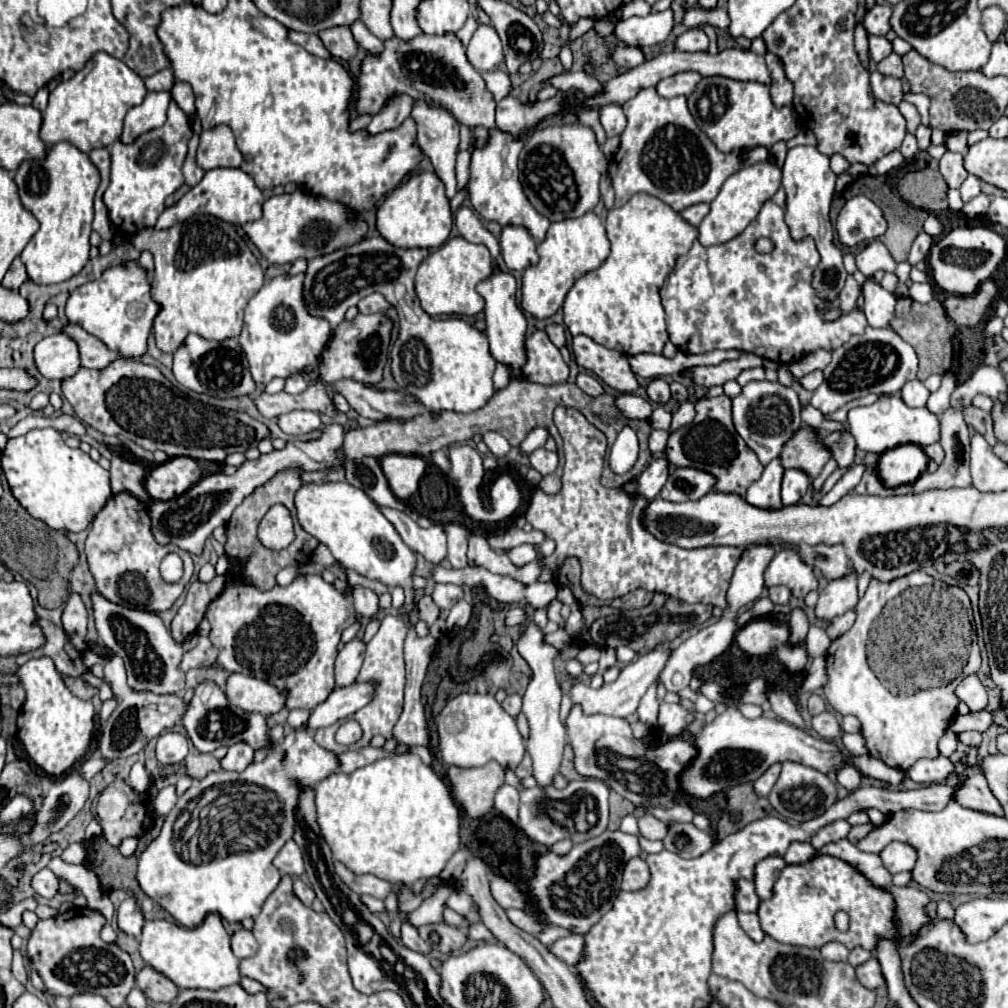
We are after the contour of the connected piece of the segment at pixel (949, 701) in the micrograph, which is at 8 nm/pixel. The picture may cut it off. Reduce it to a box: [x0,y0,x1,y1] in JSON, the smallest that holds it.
[824,570,980,770]

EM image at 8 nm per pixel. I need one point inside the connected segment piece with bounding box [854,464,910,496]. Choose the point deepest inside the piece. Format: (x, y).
(871, 483)

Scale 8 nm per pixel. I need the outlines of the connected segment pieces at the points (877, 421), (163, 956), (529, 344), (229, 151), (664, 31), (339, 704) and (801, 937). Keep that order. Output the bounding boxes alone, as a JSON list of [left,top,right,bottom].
[[848,396,940,454],[140,914,240,990],[522,330,568,386],[196,126,242,170],[610,10,674,48],[308,682,376,730],[758,856,896,950]]

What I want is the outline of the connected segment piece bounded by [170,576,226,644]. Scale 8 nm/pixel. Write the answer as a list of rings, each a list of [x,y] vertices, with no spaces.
[[[216,576],[212,582],[192,582],[186,594],[186,602],[180,606],[178,614],[174,616],[170,624],[172,638],[182,644],[186,636],[194,634],[198,630],[198,624],[202,622],[206,608],[210,602],[214,602],[222,594],[222,586],[226,582],[226,576]]]

